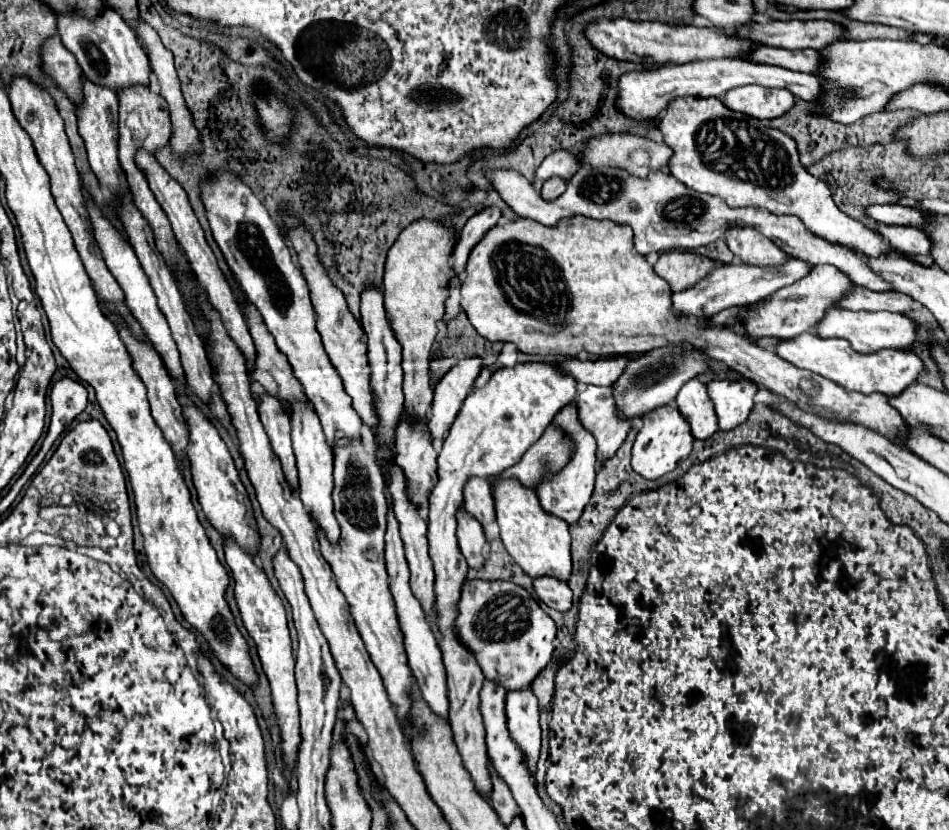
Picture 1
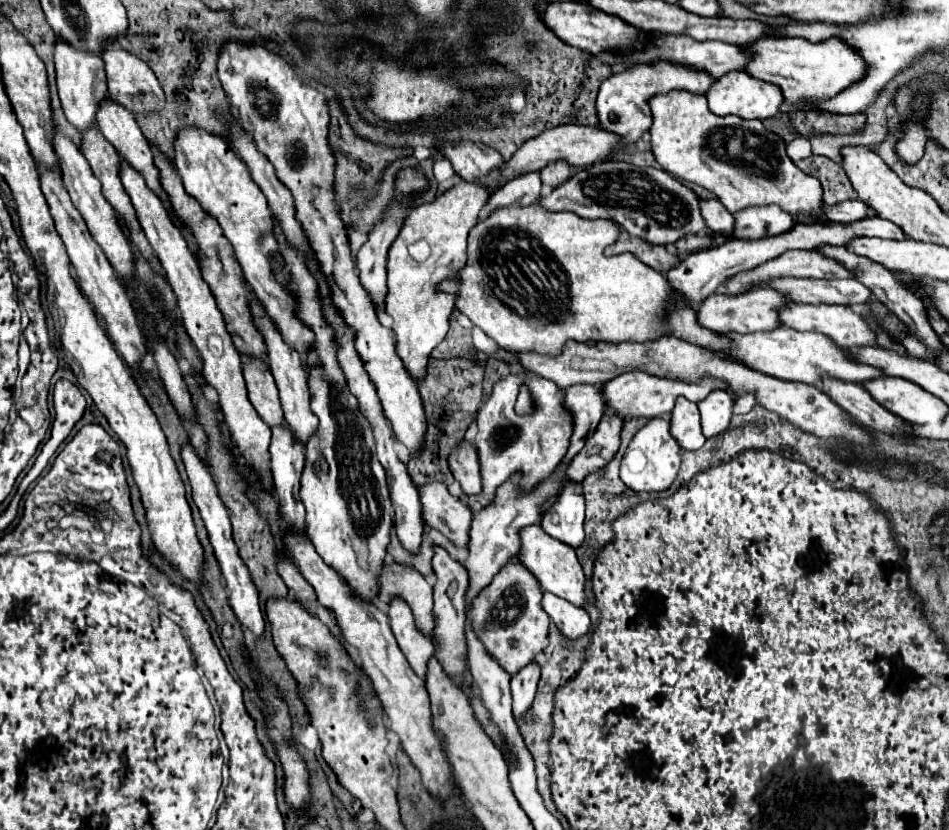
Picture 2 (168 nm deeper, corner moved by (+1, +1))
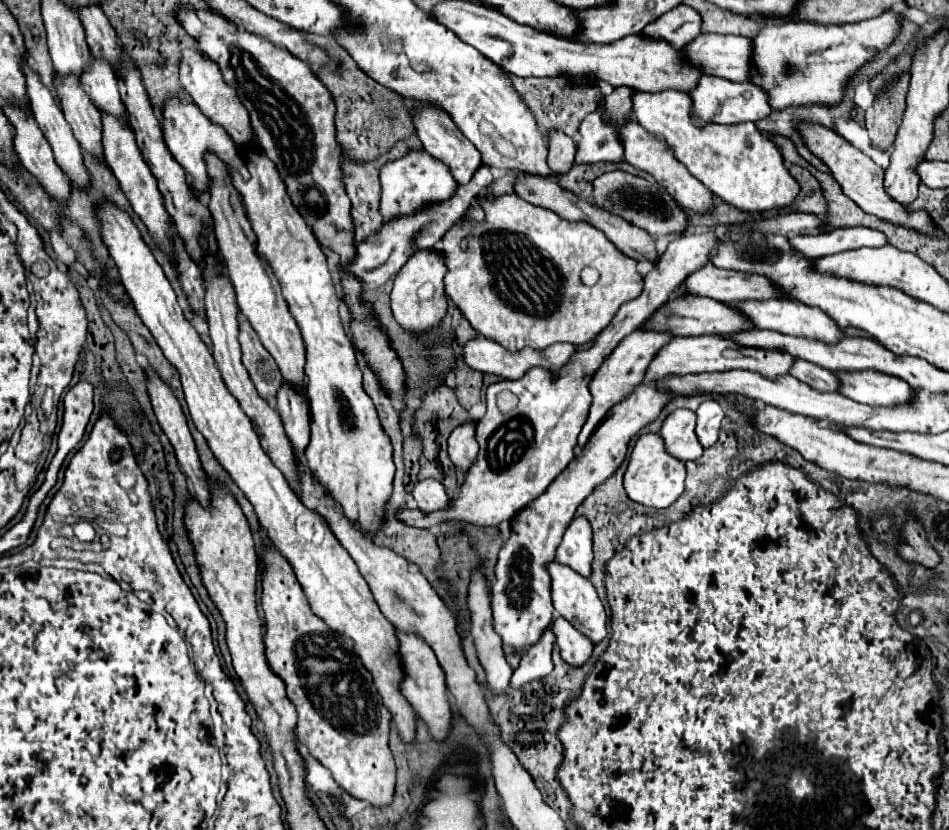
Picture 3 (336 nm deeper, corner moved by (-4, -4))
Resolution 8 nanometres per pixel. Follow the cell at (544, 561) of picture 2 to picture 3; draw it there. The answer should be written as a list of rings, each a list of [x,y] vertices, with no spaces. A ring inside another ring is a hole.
[[[550,563],[548,565],[548,573],[552,577],[552,603],[554,609],[568,619],[574,629],[578,629],[584,637],[588,637],[594,645],[598,645],[604,637],[606,637],[606,613],[604,607],[598,599],[598,593],[594,589],[594,585],[590,583],[590,579],[584,579],[582,575],[576,575],[570,567],[564,567],[562,563]]]

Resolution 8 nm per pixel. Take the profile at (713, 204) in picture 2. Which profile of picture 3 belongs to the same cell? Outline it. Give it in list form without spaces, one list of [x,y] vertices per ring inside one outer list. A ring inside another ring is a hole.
[[[634,119],[626,121],[620,129],[618,129],[618,141],[624,147],[624,159],[634,165],[640,171],[646,171],[648,175],[652,175],[656,179],[656,183],[660,183],[684,209],[692,209],[692,211],[710,211],[714,207],[712,201],[712,193],[698,181],[694,179],[688,169],[676,161],[672,147],[654,133],[648,133],[644,127],[640,127],[640,123],[636,123]]]

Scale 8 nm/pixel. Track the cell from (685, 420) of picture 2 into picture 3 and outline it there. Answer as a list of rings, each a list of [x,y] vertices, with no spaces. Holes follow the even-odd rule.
[[[676,409],[674,413],[670,413],[662,427],[660,427],[660,437],[664,441],[664,449],[676,457],[678,461],[694,461],[702,455],[702,447],[696,439],[694,427],[696,427],[696,415],[694,411],[688,409]]]

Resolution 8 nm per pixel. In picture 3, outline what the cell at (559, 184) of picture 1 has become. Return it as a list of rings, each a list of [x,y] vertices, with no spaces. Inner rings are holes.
[[[552,129],[548,135],[548,167],[556,171],[558,175],[568,173],[568,169],[574,165],[576,145],[574,141],[564,135],[560,129]]]

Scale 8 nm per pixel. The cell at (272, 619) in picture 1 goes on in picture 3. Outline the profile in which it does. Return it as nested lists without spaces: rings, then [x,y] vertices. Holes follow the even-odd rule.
[[[146,375],[146,387],[148,387],[148,395],[150,395],[150,401],[152,401],[152,407],[154,407],[154,413],[156,413],[156,419],[162,427],[162,431],[168,435],[174,451],[176,451],[176,457],[178,457],[178,463],[182,467],[182,471],[186,473],[188,477],[188,483],[190,483],[190,489],[196,491],[196,495],[200,495],[200,499],[208,499],[208,483],[204,483],[204,469],[202,469],[202,463],[198,459],[198,451],[196,451],[196,445],[194,445],[194,439],[188,431],[188,423],[186,423],[186,417],[182,413],[182,407],[174,395],[174,391],[170,389],[168,383],[164,383],[160,377],[158,379],[152,379]]]

